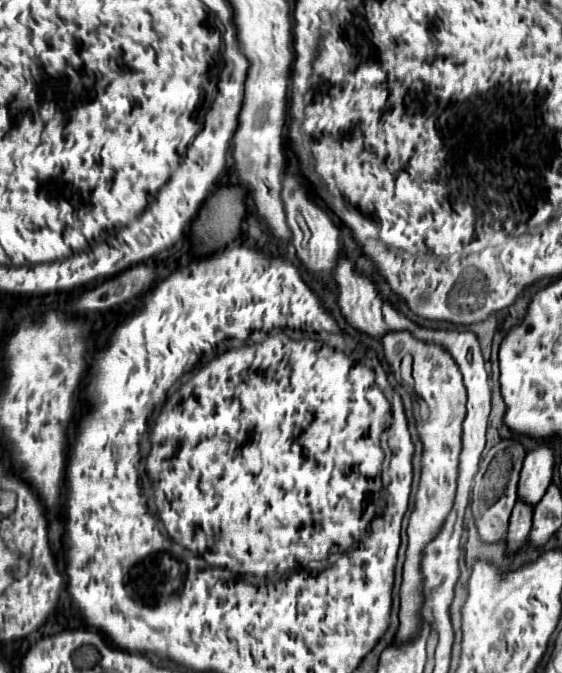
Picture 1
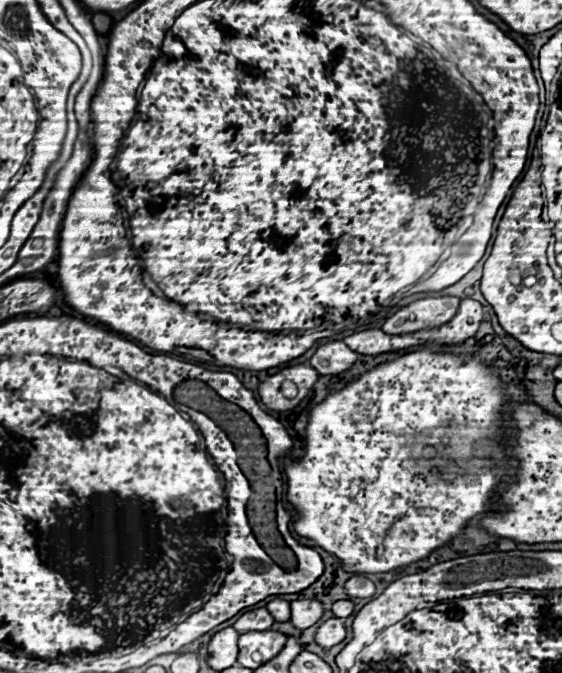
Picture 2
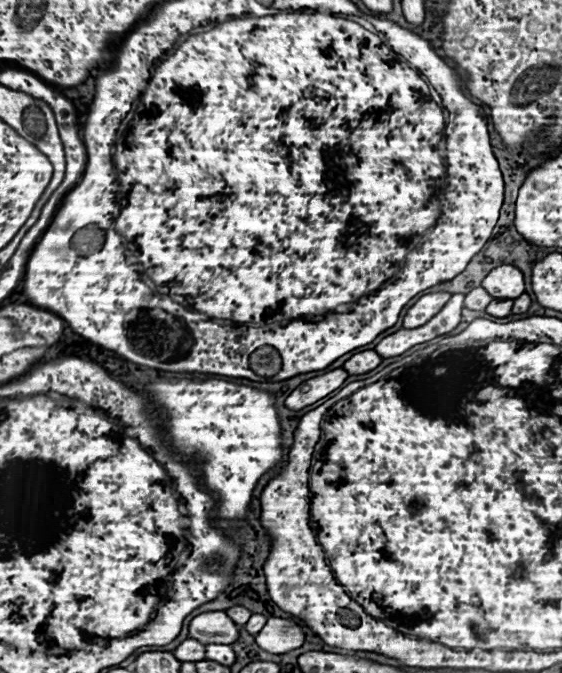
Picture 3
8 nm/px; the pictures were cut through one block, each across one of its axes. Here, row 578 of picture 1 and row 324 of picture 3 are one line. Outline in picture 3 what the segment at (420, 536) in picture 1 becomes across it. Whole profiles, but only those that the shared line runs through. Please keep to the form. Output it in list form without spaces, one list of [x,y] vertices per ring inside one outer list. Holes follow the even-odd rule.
[[[434,292],[434,294],[426,294],[422,296],[404,316],[404,328],[418,328],[422,324],[426,324],[432,316],[436,316],[438,310],[442,310],[442,306],[450,300],[452,294],[448,292]]]

